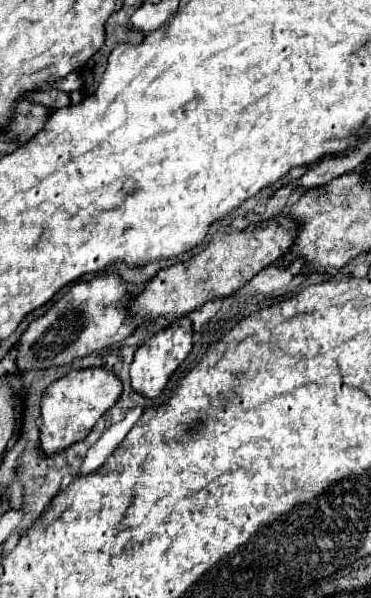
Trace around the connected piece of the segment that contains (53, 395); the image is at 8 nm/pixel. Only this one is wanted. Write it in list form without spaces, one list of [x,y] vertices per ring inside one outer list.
[[[86,368],[70,370],[66,376],[50,384],[42,398],[42,426],[40,426],[40,448],[42,452],[60,452],[74,442],[88,436],[96,420],[116,404],[122,394],[122,382],[114,370]]]

